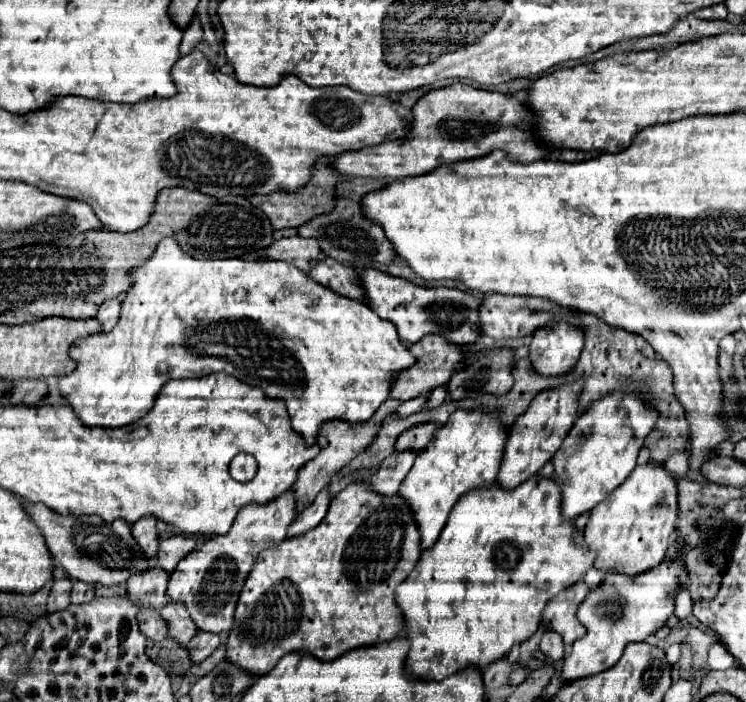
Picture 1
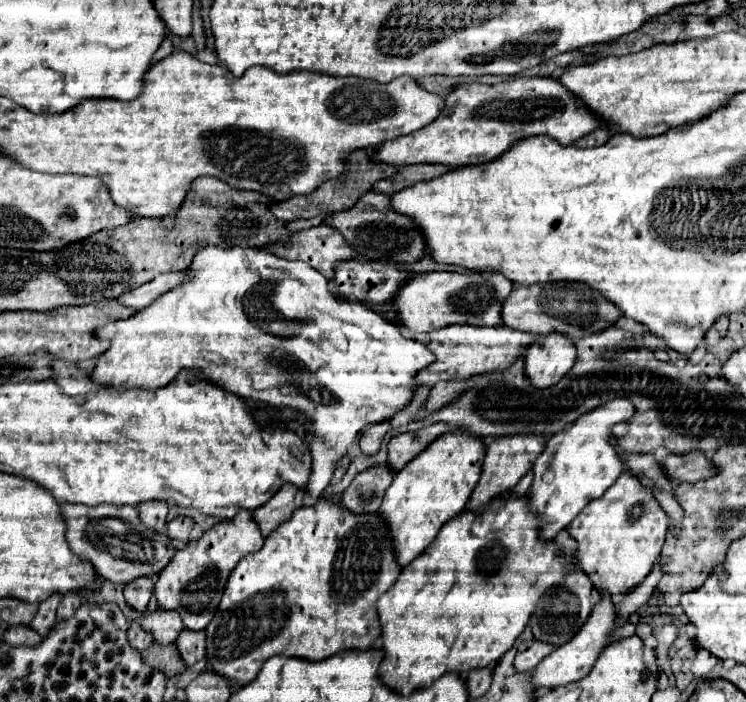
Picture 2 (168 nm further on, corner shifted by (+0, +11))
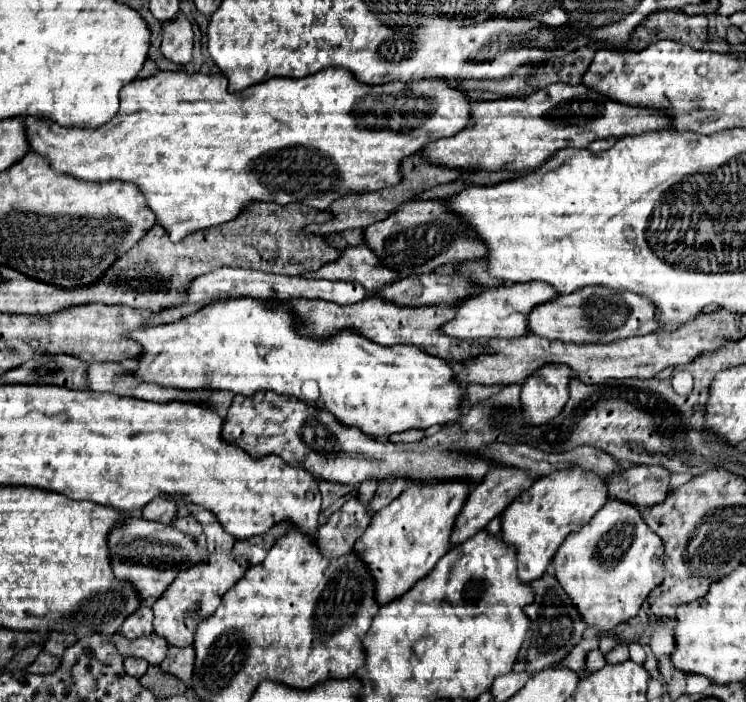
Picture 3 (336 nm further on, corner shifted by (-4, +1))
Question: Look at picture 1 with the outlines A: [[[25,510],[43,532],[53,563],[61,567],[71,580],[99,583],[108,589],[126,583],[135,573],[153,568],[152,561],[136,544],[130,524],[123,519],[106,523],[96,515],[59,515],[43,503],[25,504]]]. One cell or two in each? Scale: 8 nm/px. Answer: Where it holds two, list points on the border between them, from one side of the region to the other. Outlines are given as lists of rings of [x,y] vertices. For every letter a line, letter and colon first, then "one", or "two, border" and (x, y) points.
A: one

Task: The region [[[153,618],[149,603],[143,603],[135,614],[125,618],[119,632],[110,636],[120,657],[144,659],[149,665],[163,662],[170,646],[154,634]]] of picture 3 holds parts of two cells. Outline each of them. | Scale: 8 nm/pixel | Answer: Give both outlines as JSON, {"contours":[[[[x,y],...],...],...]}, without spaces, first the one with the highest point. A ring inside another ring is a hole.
{"contours":[[[[143,603],[135,614],[125,618],[118,634],[122,634],[128,641],[135,641],[136,639],[149,636],[151,633],[154,633],[153,618],[151,604]]],[[[154,633],[149,636],[128,641],[122,634],[113,634],[111,637],[112,645],[119,652],[120,657],[135,659],[144,659],[149,665],[160,665],[165,659],[169,645],[161,637],[157,637]]]]}

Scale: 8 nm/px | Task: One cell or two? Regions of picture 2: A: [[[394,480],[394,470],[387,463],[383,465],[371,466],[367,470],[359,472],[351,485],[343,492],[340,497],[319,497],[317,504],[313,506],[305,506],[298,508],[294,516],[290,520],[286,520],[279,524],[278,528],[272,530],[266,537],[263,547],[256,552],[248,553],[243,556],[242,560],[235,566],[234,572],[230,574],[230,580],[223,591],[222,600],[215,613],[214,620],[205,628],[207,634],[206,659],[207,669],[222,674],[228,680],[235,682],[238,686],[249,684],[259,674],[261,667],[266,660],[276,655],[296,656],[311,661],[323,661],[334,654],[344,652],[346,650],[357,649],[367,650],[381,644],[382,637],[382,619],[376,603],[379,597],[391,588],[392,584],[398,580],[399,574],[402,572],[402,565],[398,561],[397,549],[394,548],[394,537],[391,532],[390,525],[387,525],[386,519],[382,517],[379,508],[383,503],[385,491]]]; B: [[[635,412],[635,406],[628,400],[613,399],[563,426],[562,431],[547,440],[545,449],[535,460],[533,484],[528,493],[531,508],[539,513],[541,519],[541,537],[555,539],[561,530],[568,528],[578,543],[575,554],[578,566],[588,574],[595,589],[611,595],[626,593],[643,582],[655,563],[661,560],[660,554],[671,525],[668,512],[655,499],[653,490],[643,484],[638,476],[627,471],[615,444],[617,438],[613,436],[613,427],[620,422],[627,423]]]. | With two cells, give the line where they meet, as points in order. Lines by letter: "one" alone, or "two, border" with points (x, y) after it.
A: two, border (340, 497), (339, 502), (352, 511), (378, 511)
B: two, border (626, 471), (602, 494), (593, 499), (567, 527)

